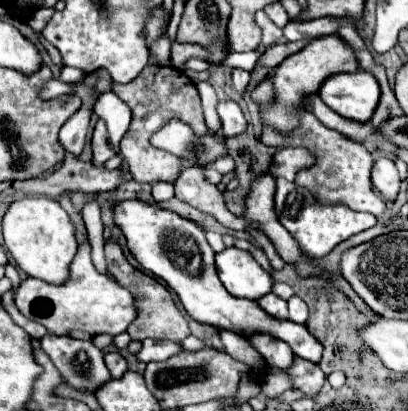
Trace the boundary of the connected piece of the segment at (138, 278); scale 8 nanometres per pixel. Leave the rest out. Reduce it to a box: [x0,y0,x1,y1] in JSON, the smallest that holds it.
[104,242,190,340]

